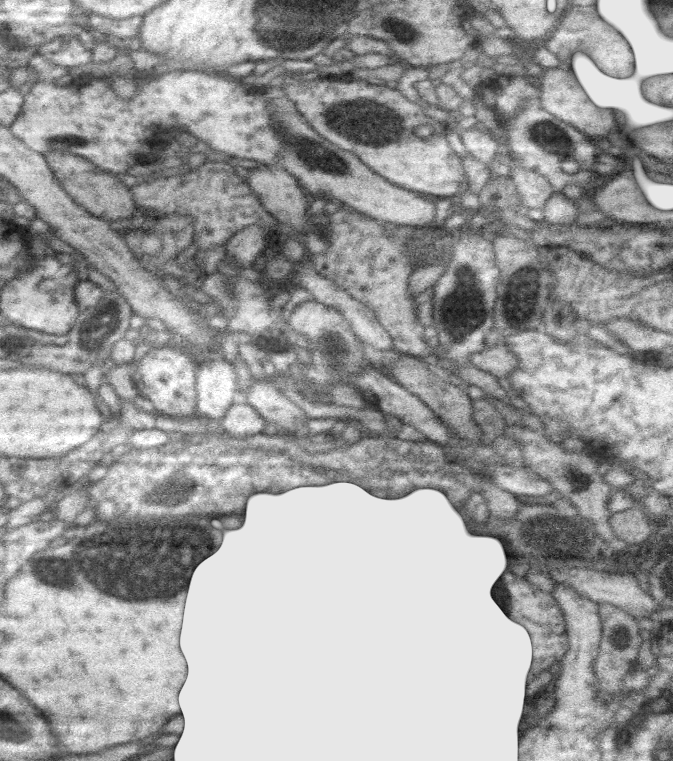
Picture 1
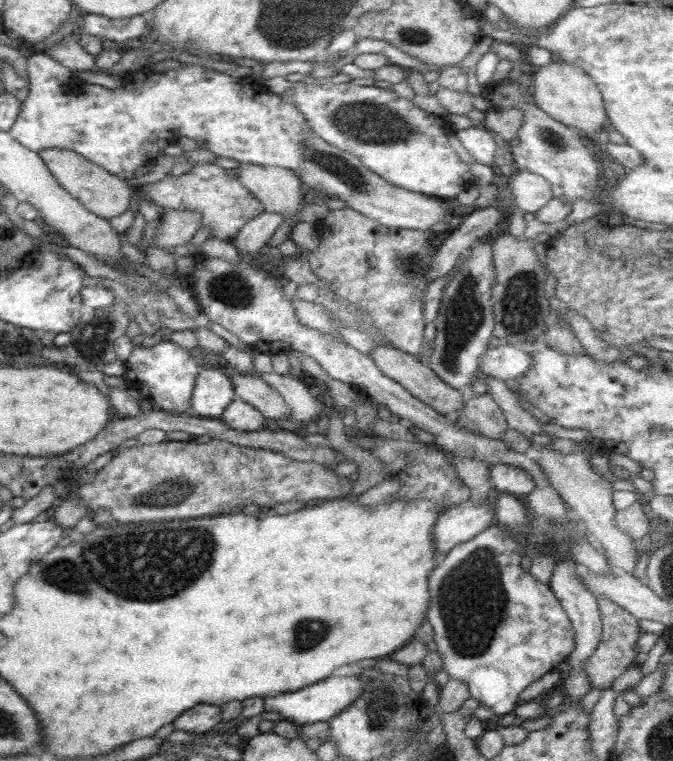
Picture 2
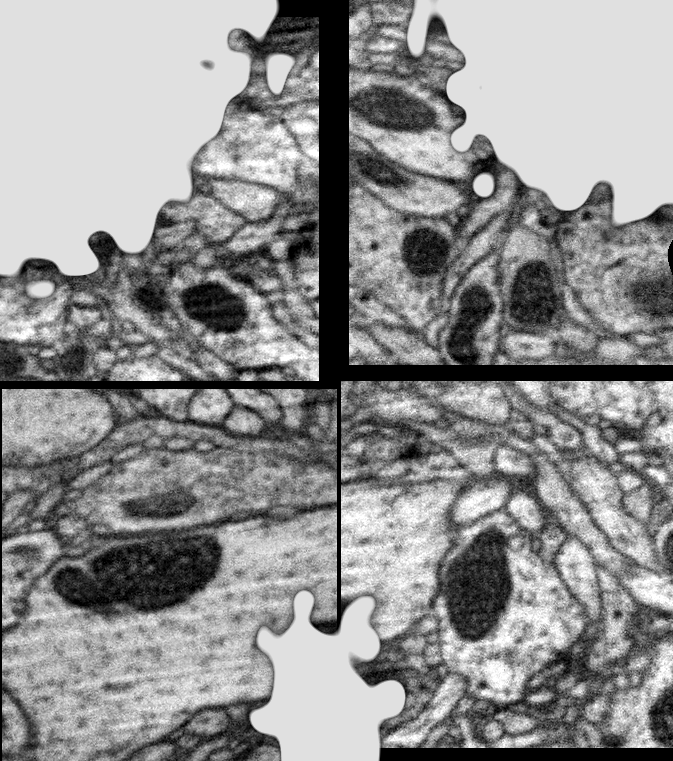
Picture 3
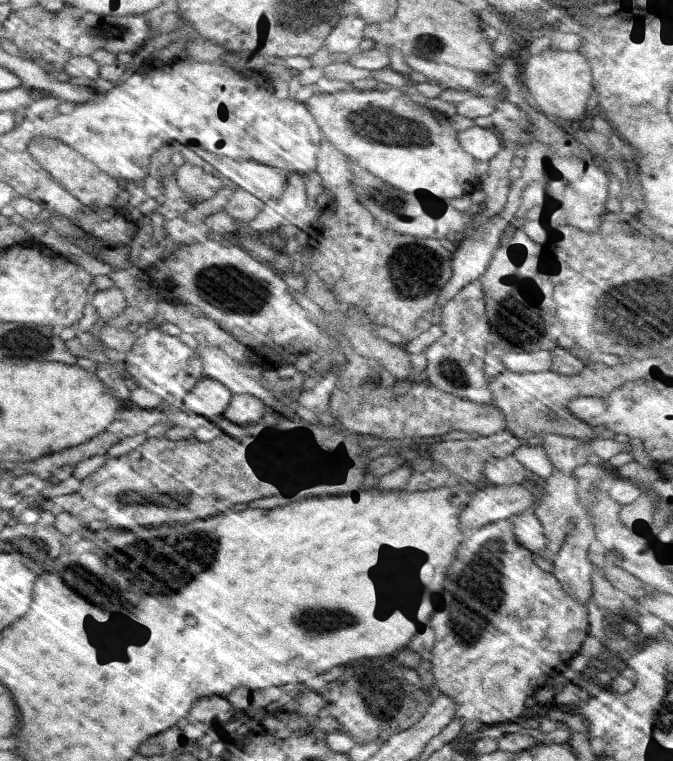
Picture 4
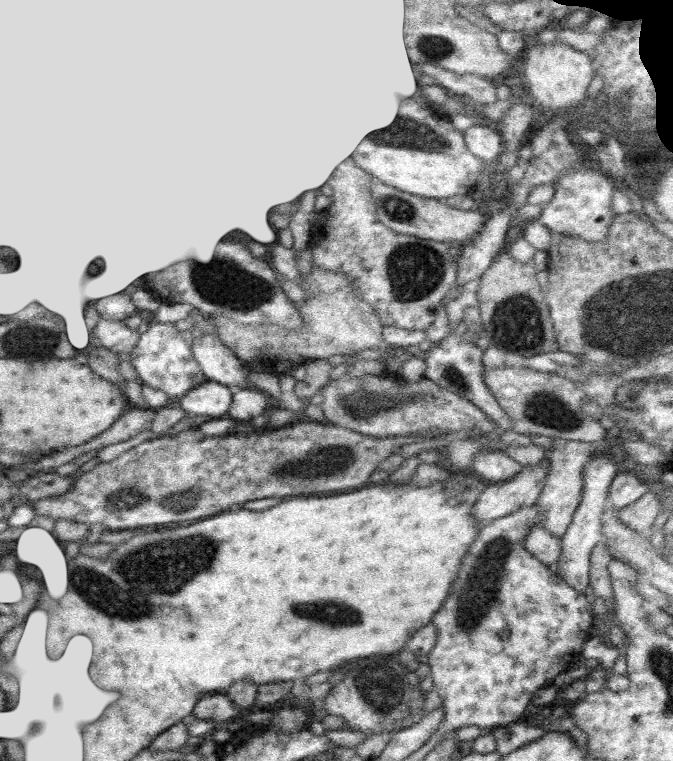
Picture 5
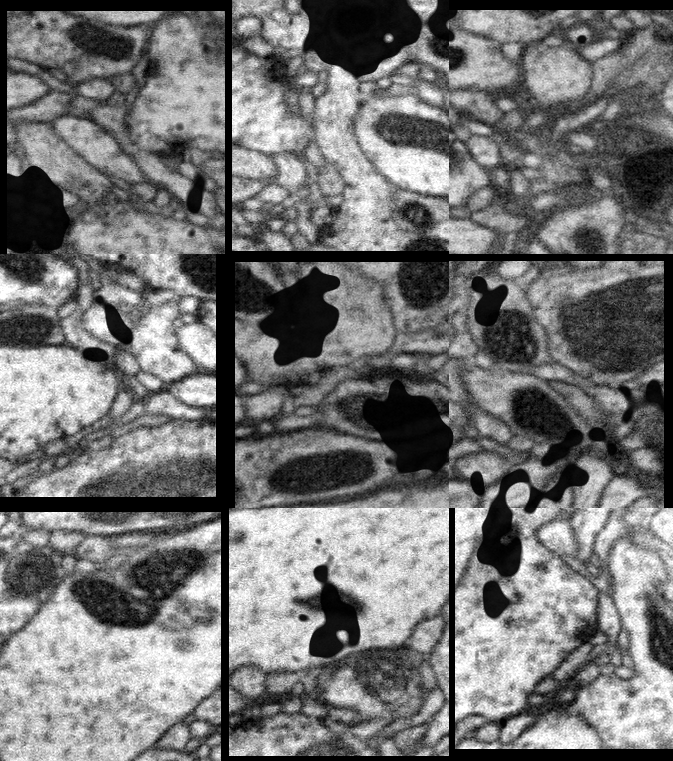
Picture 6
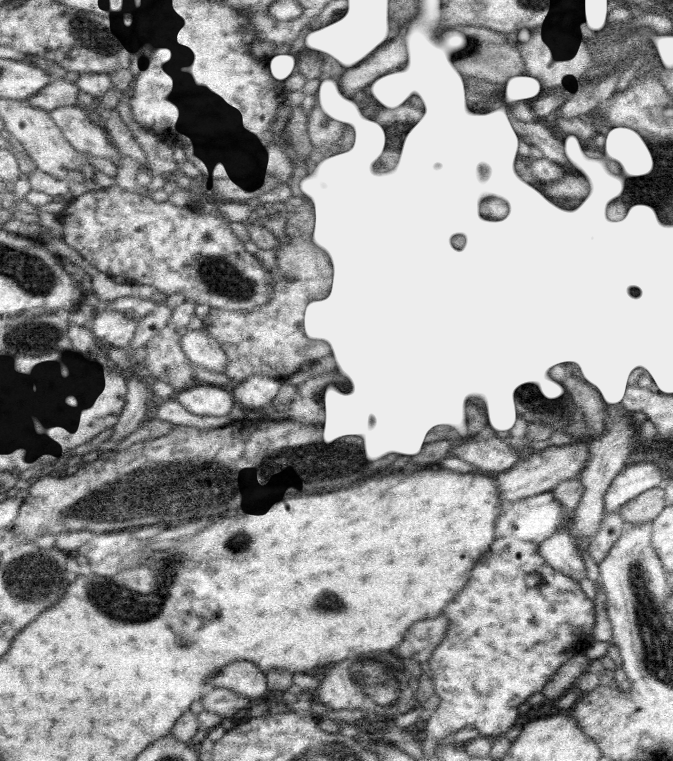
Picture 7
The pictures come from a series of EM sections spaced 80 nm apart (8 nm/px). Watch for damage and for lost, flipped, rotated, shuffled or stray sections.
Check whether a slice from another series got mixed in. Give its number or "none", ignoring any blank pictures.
none

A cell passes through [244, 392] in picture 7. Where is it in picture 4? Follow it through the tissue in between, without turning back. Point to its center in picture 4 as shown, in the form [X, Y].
[242, 410]

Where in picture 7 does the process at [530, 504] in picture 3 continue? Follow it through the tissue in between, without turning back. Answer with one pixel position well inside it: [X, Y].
[559, 551]

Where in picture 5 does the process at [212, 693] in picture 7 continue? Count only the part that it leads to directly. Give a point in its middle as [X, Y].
[218, 708]

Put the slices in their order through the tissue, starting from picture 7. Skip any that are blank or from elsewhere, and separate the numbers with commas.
7, 6, 5, 4, 3, 2, 1

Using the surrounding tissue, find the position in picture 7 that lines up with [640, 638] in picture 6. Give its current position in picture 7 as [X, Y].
[634, 650]

